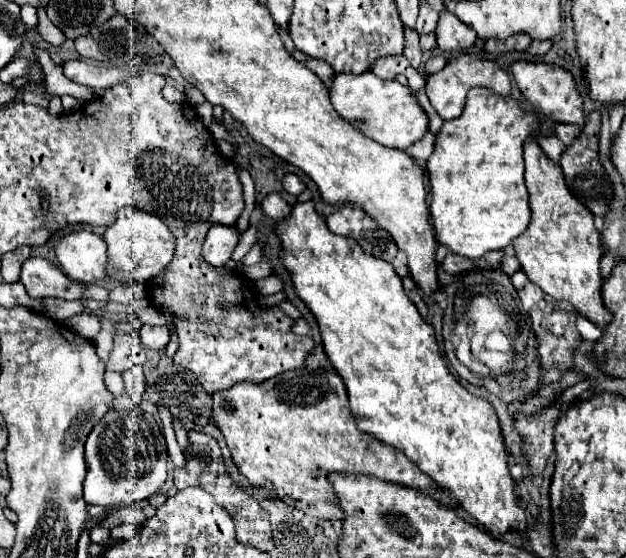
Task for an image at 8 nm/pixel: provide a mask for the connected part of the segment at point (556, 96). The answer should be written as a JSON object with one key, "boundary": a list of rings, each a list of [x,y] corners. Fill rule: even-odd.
{"boundary":[[[513,61],[511,63],[511,75],[519,87],[519,91],[523,93],[523,97],[527,99],[527,103],[531,103],[541,115],[545,115],[547,119],[553,119],[557,123],[577,123],[583,125],[583,99],[579,95],[579,91],[575,89],[575,81],[573,75],[557,65],[547,65],[547,63],[533,63],[533,61]]]}

